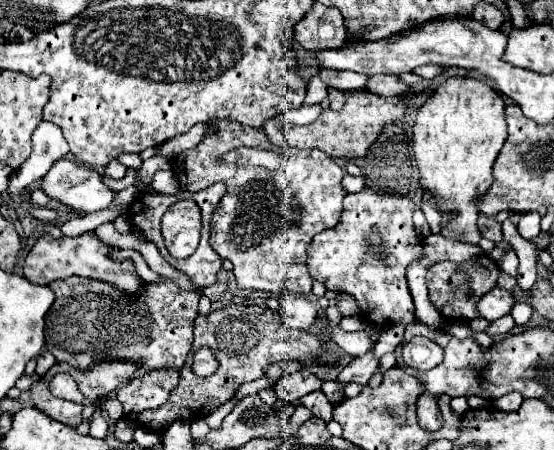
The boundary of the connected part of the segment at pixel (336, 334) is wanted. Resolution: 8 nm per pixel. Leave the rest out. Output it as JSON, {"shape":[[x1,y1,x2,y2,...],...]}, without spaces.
{"shape":[[325,326,325,334,329,340,333,340,341,350,345,350,349,356,363,356,371,350,373,342,369,338,369,332,365,330,359,330,359,332,343,332,341,328,331,328,331,326]]}

